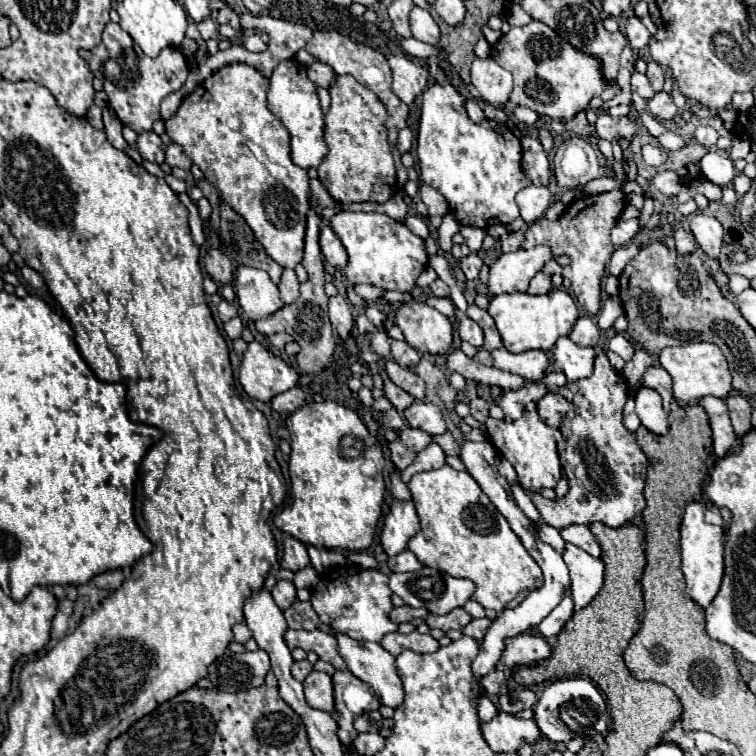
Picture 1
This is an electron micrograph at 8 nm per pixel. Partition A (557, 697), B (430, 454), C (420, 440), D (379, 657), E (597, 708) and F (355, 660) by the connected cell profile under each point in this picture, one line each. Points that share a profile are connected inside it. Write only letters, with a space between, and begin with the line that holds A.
A E
B
C
D F

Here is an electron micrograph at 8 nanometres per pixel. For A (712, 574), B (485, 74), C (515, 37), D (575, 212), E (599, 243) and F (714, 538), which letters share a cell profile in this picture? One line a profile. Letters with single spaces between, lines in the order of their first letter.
A F
B
C
D E

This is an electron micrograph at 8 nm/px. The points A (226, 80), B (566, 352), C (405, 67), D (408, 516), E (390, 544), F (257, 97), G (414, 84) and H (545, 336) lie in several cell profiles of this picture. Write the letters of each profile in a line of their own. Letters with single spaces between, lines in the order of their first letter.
A F
B
C G
D E
H

